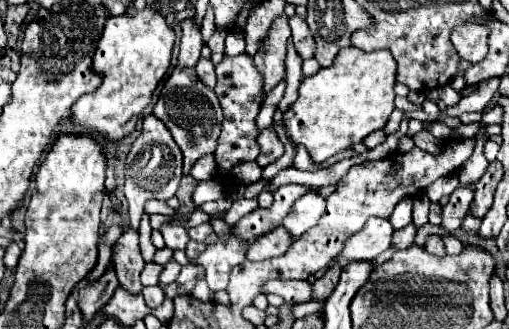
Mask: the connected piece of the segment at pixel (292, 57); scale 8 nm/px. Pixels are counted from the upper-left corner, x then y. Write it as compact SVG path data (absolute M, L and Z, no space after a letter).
M288 42L288 54L286 54L286 94L280 102L280 112L286 112L286 108L290 108L290 104L294 104L294 100L298 98L298 86L302 82L302 58L298 56L298 52L294 50L294 44Z

